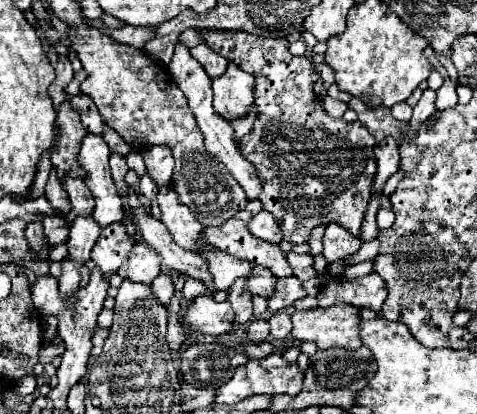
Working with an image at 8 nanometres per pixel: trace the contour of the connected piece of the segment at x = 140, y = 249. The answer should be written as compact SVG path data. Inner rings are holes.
M137 244L133 256L119 268L121 278L129 278L133 282L151 284L161 272L161 258L157 252L147 248L145 244Z

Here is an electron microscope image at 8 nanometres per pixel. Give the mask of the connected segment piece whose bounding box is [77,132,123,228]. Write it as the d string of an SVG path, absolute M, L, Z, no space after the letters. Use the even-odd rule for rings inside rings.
M87 132L81 140L81 150L77 154L77 162L85 168L85 184L89 186L95 198L93 218L99 226L107 226L111 222L123 222L121 198L115 190L115 182L109 170L109 146L99 134Z

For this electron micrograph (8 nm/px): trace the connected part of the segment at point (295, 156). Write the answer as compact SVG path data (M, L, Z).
M205 32L205 42L211 50L219 52L227 60L237 62L245 72L255 76L255 104L257 120L249 136L241 140L241 156L253 162L257 176L261 180L259 202L263 210L271 212L279 222L283 240L291 244L303 244L309 240L309 232L317 224L337 222L353 236L361 236L361 224L365 220L365 210L371 198L371 182L375 176L375 156L373 136L361 126L359 120L345 122L343 118L329 118L321 108L321 98L313 94L313 84L319 80L317 70L309 64L305 56L293 56L287 48L287 38L259 38L245 32Z

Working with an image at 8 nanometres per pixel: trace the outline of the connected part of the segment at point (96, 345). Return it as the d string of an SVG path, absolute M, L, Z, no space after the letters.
M95 328L95 332L93 332L93 336L91 336L91 344L93 344L93 348L91 348L91 356L93 358L97 358L99 354L101 354L101 350L103 350L103 342L105 342L105 338L109 336L109 330L107 328Z

